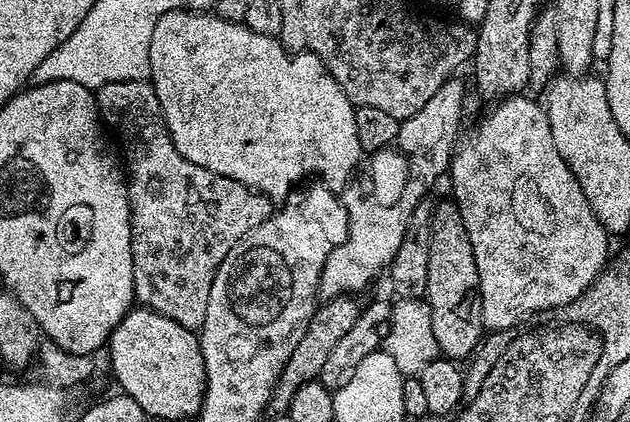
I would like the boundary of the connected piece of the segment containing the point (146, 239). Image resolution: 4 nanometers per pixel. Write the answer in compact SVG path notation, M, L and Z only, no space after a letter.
M151 80L106 83L101 89L95 90L95 94L96 105L100 108L103 124L111 132L112 129L116 132L117 138L115 137L115 140L118 142L118 149L122 154L123 164L126 166L128 202L130 203L130 215L132 216L132 262L134 263L135 300L143 308L153 309L158 315L166 315L166 319L174 319L174 323L182 323L182 327L198 331L206 319L206 302L210 299L210 283L214 283L214 275L218 271L222 259L226 259L226 255L230 255L230 247L234 247L234 243L238 243L238 239L250 235L250 231L254 231L254 227L258 227L258 223L262 223L266 218L272 216L274 212L273 202L264 194L257 193L256 190L246 187L226 175L206 171L206 167L198 167L198 163L190 163L190 159L183 157L178 151L178 147L174 147L172 136L169 135L168 129L164 126L164 116L160 114L160 104L156 98L156 92Z

